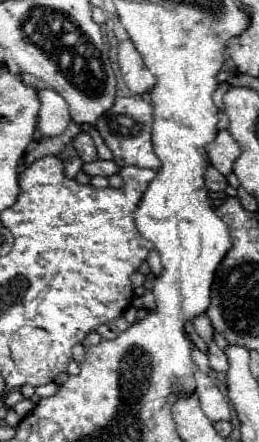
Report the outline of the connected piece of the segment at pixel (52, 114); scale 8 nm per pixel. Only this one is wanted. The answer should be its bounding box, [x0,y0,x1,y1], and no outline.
[38,88,72,136]

